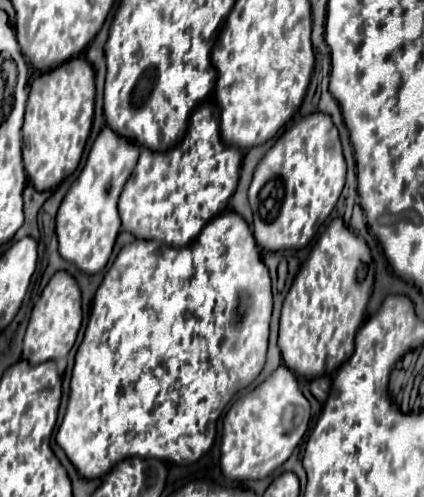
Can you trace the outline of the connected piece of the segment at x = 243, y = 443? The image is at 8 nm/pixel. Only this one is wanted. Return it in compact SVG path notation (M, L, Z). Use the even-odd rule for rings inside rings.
M279 367L257 389L239 397L223 419L221 469L227 479L265 479L281 467L309 427L309 401L287 367Z

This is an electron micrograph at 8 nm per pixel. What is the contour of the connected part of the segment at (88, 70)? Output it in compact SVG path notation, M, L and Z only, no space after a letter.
M75 57L33 81L23 123L23 163L29 183L37 191L55 189L79 167L91 133L93 111L95 71L83 57Z

